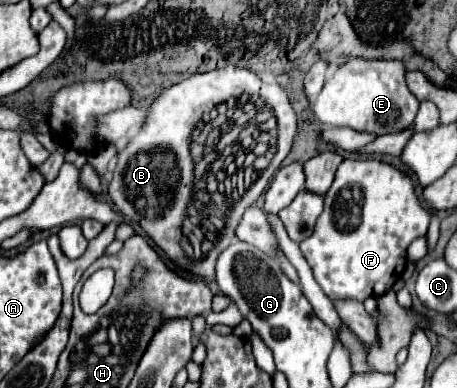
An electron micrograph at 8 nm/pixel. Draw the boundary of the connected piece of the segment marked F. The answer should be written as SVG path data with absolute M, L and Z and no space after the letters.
M375 157L345 159L337 169L331 189L325 193L325 209L317 219L317 227L313 235L301 243L301 251L313 269L315 281L331 301L353 299L363 303L369 297L381 297L401 279L407 267L407 247L415 237L425 235L427 227L429 211L421 205L409 173Z

